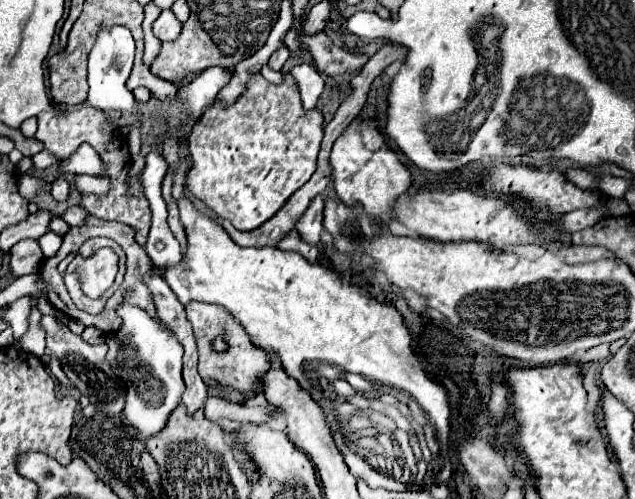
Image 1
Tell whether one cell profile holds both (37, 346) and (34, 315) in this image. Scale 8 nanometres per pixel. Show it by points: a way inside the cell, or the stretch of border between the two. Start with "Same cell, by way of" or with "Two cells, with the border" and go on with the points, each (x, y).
Same cell, by way of (34, 331)

